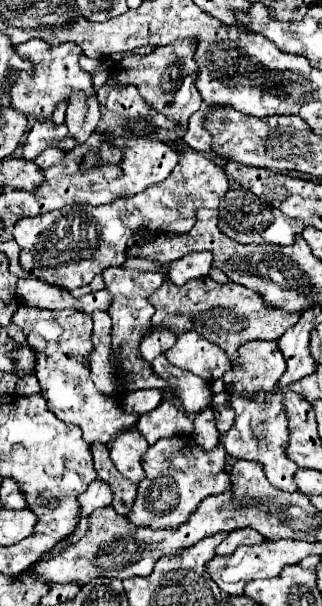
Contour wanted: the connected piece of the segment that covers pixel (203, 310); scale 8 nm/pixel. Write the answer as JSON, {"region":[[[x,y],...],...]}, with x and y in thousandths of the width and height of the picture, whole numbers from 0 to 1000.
{"region":[[[509,459],[509,469],[466,485],[478,498],[484,518],[472,521],[472,541],[522,538],[540,551],[609,545],[640,561],[677,568],[708,589],[724,606],[739,607],[736,574],[776,561],[863,561],[919,528],[932,528],[932,515],[870,515],[857,508],[832,508],[801,482],[783,482],[745,469],[671,469],[658,459],[609,459],[578,465],[571,472],[534,469],[534,462]]]}

